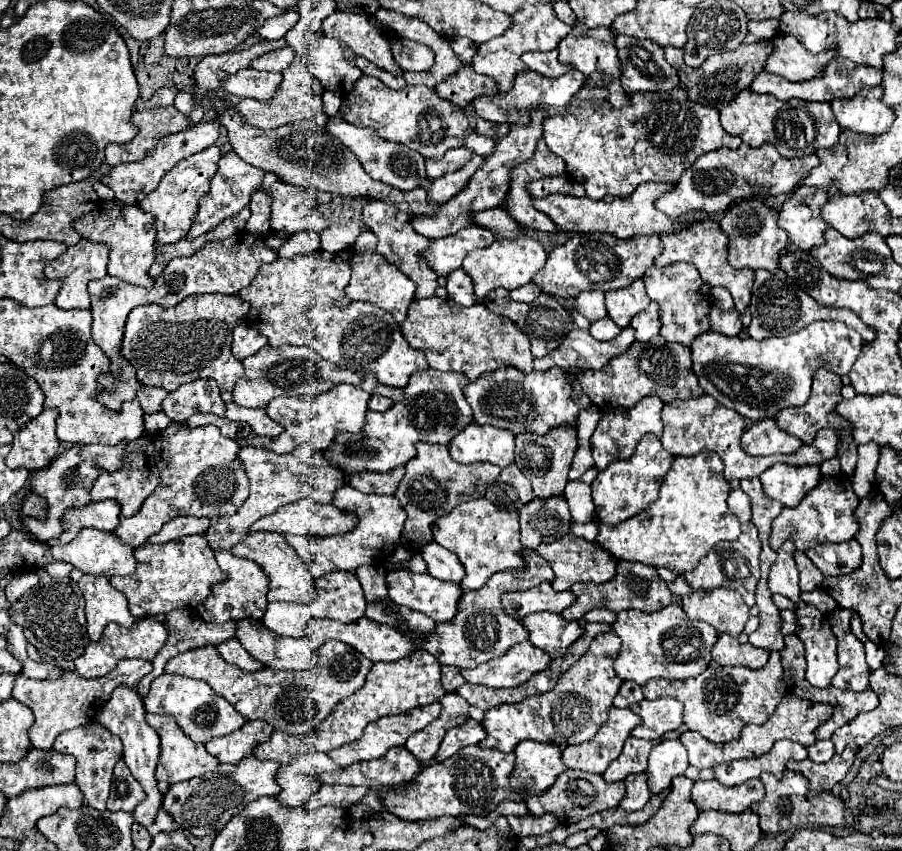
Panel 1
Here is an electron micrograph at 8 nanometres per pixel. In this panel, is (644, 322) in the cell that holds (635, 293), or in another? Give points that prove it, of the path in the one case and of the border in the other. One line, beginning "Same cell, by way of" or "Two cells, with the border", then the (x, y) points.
Two cells, with the border (629, 326), (629, 323), (631, 323), (631, 321), (637, 316), (637, 313), (643, 312), (649, 306), (650, 302)

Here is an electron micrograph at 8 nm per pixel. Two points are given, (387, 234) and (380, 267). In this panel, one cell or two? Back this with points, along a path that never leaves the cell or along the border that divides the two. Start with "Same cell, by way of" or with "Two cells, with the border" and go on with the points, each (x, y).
Two cells, with the border (365, 228), (371, 230), (377, 236), (379, 255), (384, 255), (385, 259), (389, 260), (389, 263), (396, 265), (407, 277), (413, 279), (416, 284)

